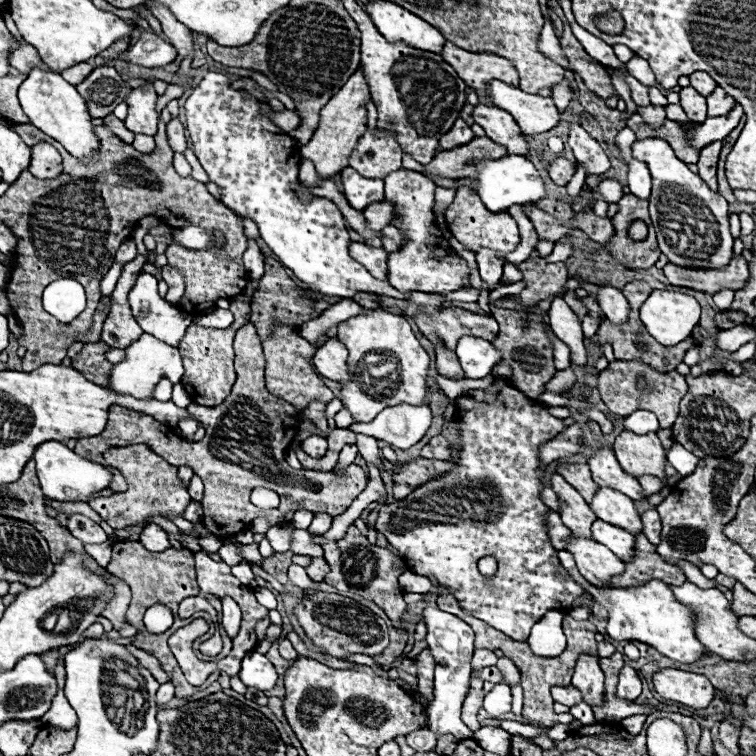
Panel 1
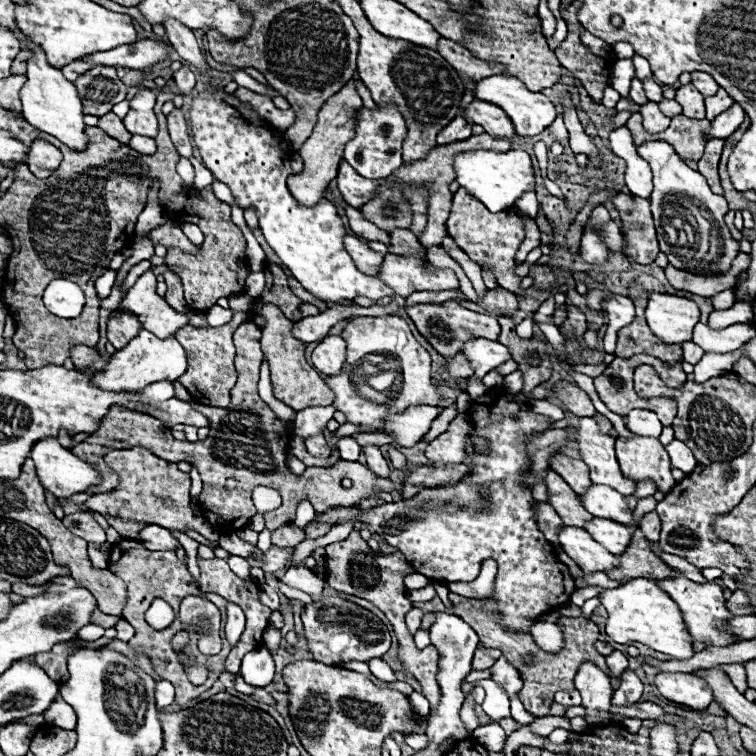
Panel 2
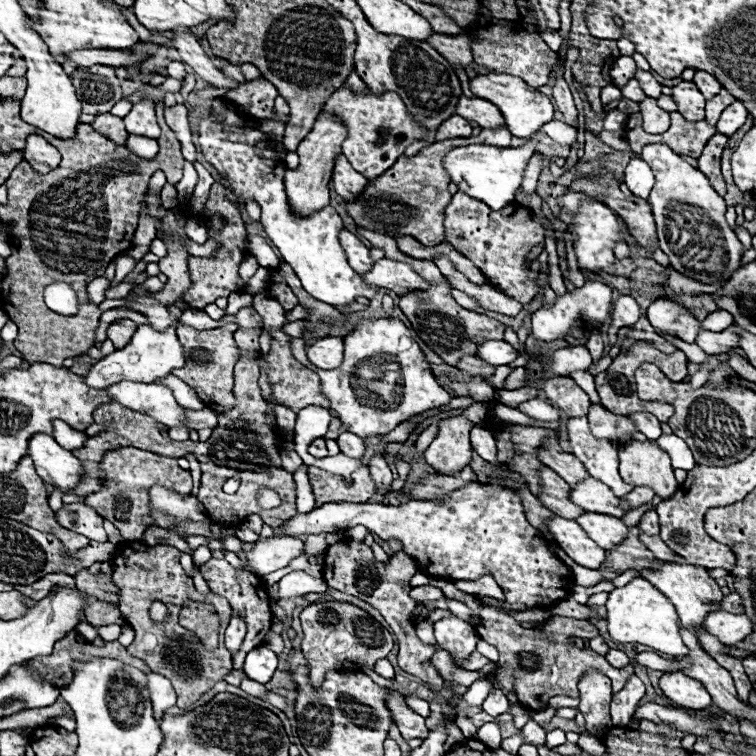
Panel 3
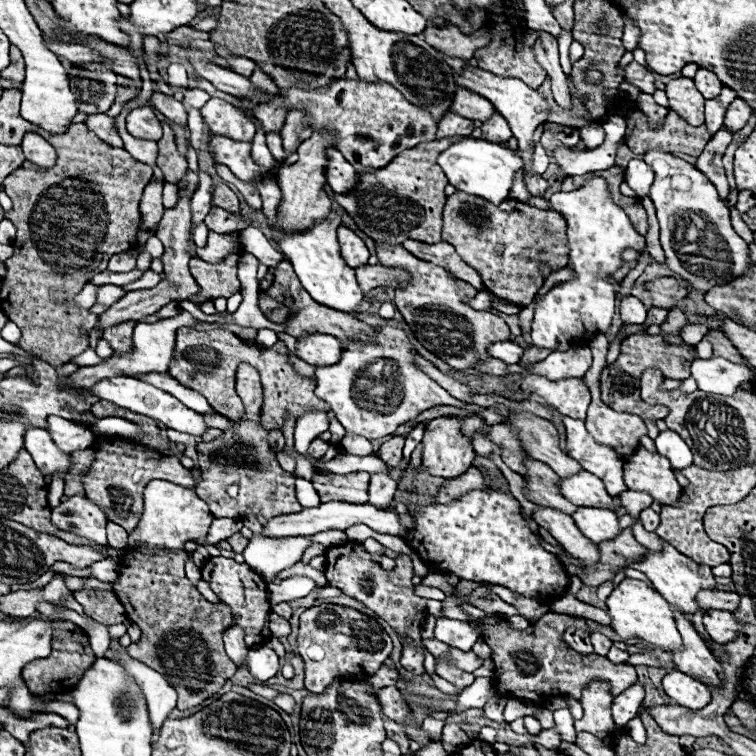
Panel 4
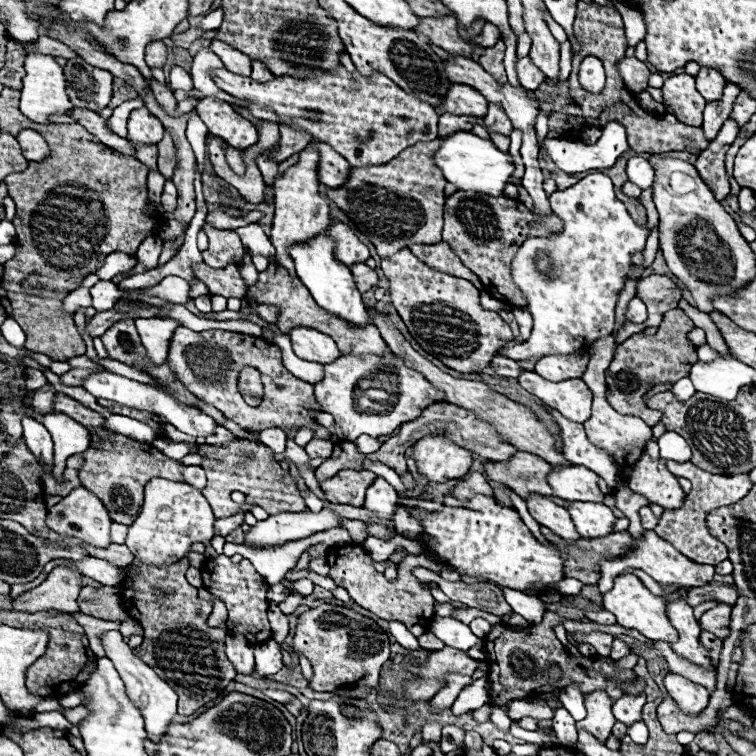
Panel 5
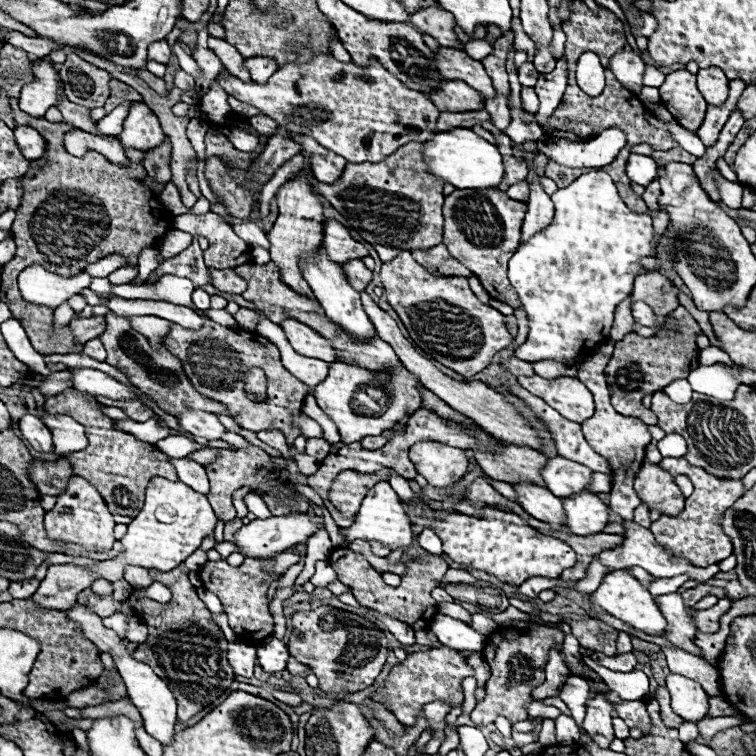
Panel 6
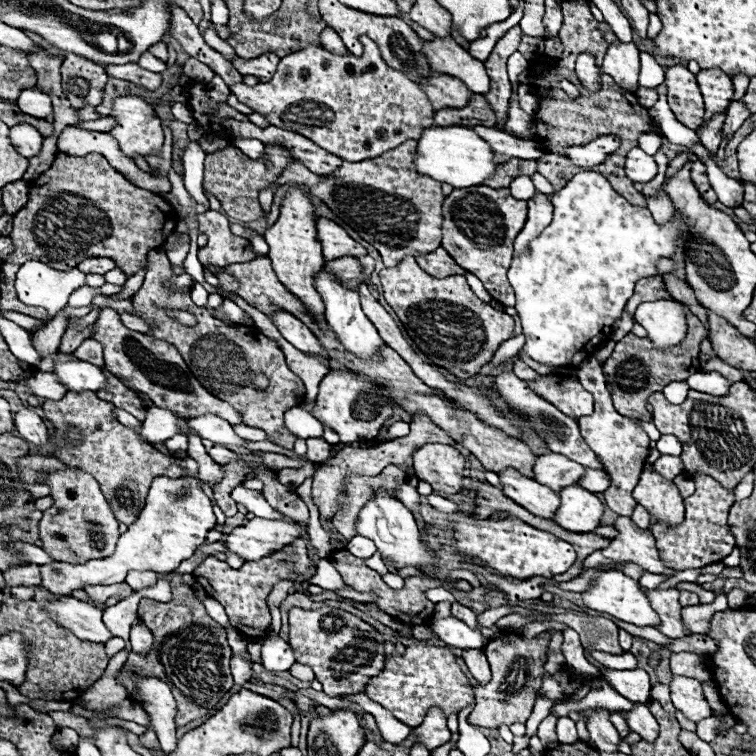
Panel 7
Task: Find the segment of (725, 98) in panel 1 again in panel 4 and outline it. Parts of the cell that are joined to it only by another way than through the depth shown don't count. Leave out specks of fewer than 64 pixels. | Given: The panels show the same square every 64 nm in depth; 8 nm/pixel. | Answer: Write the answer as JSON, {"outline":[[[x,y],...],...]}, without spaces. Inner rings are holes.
{"outline":[[[722,88],[718,98],[706,100],[706,128],[710,134],[716,134],[722,128],[722,120],[726,114],[726,108],[736,100],[736,92],[730,88]]]}

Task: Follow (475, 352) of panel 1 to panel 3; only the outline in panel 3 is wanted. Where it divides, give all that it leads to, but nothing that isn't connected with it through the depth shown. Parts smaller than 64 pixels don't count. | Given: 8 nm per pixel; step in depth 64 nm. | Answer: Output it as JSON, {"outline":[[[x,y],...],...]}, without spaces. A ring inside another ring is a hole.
{"outline":[[[484,340],[474,356],[490,366],[502,366],[510,364],[516,358],[516,350],[504,340]]]}

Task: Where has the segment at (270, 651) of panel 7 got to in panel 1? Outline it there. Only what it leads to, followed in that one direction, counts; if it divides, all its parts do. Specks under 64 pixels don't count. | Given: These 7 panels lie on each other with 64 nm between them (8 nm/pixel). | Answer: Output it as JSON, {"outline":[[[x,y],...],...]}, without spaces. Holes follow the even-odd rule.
{"outline":[[[258,652],[244,656],[238,676],[248,688],[256,688],[262,692],[272,690],[278,682],[278,672],[274,664],[264,654],[258,654]]]}

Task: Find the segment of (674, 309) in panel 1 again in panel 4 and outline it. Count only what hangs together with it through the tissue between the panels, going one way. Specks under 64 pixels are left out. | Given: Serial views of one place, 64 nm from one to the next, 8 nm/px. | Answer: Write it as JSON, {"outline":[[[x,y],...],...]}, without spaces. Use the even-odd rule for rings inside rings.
{"outline":[[[654,306],[654,308],[648,310],[648,322],[662,326],[662,324],[666,322],[666,318],[668,318],[668,312],[670,312],[668,308],[656,308],[656,306]],[[688,322],[688,326],[684,326],[684,330],[680,332],[680,336],[682,336],[682,340],[684,340],[686,344],[696,346],[696,344],[700,342],[700,336],[704,336],[706,332],[708,332],[708,328],[704,328],[702,324],[692,324],[692,322]]]}

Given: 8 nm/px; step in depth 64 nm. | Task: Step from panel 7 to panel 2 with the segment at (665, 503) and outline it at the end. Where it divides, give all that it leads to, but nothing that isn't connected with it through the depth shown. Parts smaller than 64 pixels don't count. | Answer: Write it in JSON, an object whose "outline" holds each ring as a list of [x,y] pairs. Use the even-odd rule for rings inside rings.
{"outline":[[[618,436],[616,438],[616,456],[618,456],[618,462],[620,462],[622,474],[626,478],[632,478],[636,482],[650,478],[650,480],[656,482],[658,490],[664,492],[664,494],[668,494],[672,490],[672,486],[676,486],[676,480],[670,474],[670,458],[668,458],[668,452],[658,442],[658,438],[648,438],[648,436],[632,436],[632,438],[626,438],[626,436]]]}

